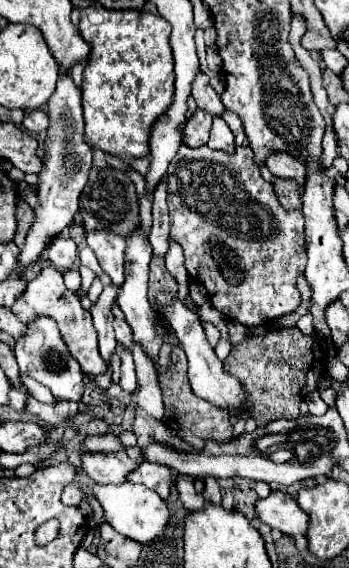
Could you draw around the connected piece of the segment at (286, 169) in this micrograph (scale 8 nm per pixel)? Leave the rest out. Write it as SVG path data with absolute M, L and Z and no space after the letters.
M271 153L271 157L267 157L267 167L277 177L291 177L299 185L305 181L305 163L297 161L297 157L291 157L291 153Z

